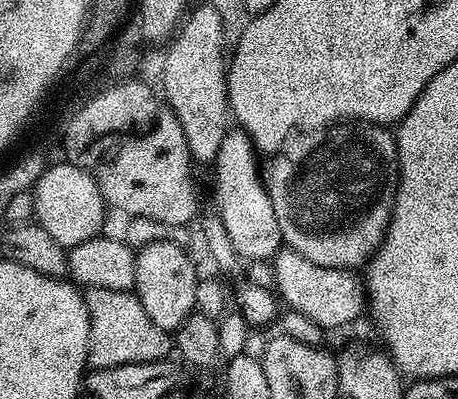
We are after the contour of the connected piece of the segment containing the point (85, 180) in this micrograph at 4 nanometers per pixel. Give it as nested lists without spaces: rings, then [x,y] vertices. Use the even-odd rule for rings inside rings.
[[[66,160],[48,165],[33,187],[35,195],[34,221],[49,232],[57,243],[66,248],[81,244],[90,238],[100,237],[109,209],[104,202],[93,176]],[[100,229],[100,230],[99,230]]]

